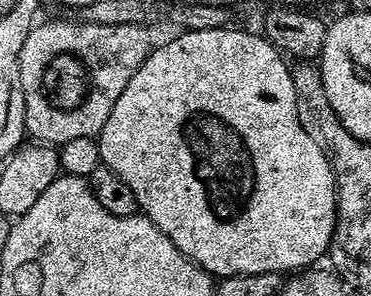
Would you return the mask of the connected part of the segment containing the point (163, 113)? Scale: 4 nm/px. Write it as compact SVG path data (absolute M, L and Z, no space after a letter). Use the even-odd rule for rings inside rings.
M235 27L193 30L152 47L137 74L129 78L129 86L121 90L121 98L117 98L109 118L105 118L105 126L97 137L99 158L102 167L113 170L113 174L117 174L117 178L123 179L129 190L133 190L133 198L137 198L139 203L139 212L153 221L167 235L169 242L181 250L181 254L210 272L212 277L266 272L291 274L322 261L319 259L328 255L335 233L335 172L331 169L324 145L314 135L311 137L299 121L299 96L295 93L291 68L283 53L272 46L266 36L254 36Z

